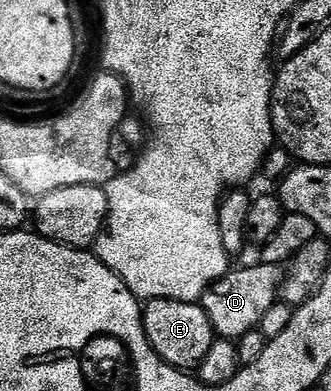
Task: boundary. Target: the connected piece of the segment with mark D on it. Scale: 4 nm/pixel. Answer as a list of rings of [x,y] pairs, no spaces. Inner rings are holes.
[[[255,264],[231,269],[224,277],[218,278],[202,293],[200,305],[212,324],[215,335],[220,338],[237,340],[250,330],[261,327],[268,308],[272,308],[282,289],[283,267],[272,264]]]

